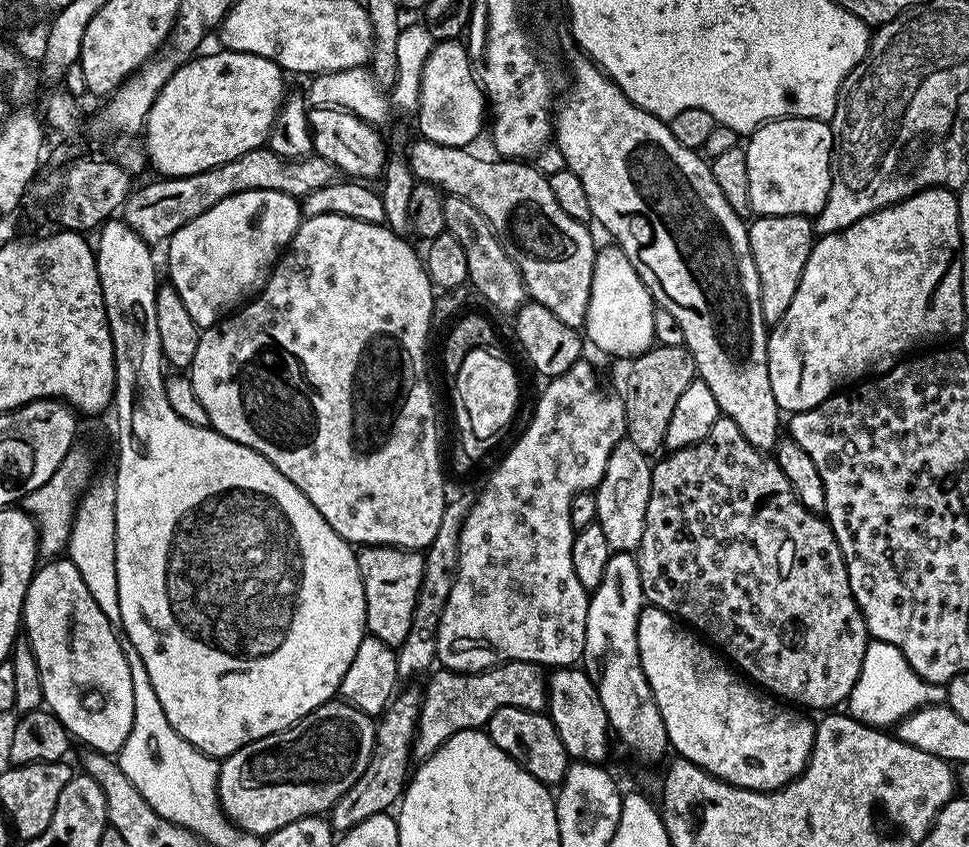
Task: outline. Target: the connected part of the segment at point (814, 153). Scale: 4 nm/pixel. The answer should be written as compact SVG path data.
M789 116L786 120L771 120L747 137L746 174L750 174L750 202L756 216L807 216L814 218L826 206L834 171L834 137L831 123Z

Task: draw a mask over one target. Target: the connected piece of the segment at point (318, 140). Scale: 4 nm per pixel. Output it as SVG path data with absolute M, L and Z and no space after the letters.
M313 107L308 113L308 121L312 127L312 147L315 155L326 158L345 177L355 178L360 182L372 182L372 179L383 177L386 163L386 144L380 141L377 130L371 123L356 116L352 112L341 110L338 107Z

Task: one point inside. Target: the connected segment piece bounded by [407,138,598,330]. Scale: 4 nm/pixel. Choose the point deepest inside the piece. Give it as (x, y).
(555, 254)

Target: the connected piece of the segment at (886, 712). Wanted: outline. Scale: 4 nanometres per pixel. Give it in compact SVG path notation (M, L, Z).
M872 640L862 658L862 670L858 682L846 701L847 711L856 720L881 730L891 729L905 720L912 712L927 708L930 704L943 704L948 699L948 689L943 684L928 684L902 658L898 646L890 646L881 640Z

